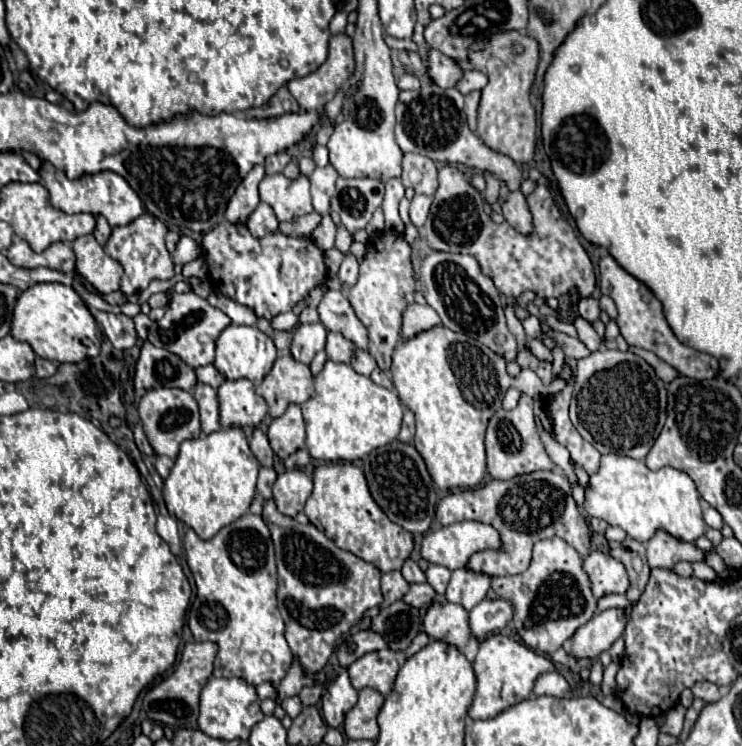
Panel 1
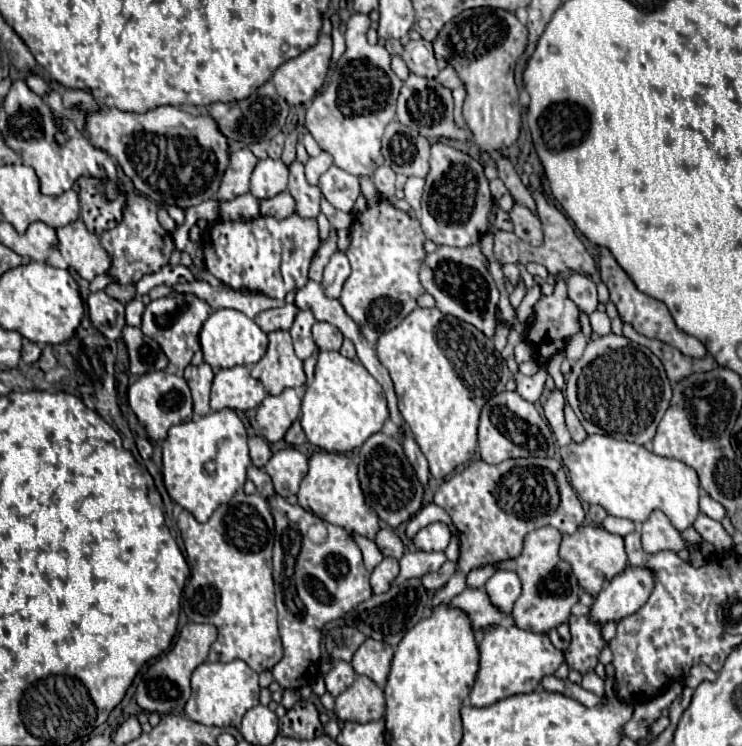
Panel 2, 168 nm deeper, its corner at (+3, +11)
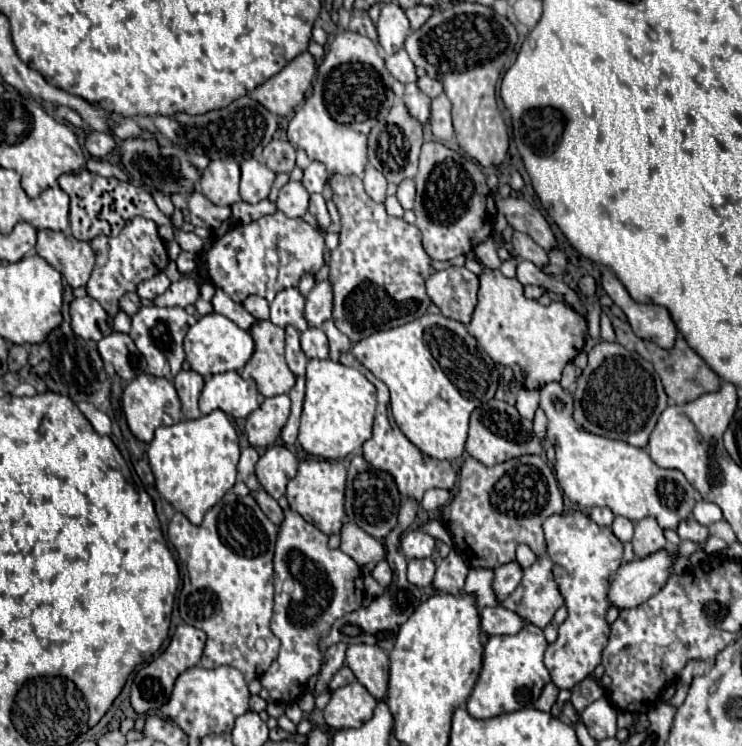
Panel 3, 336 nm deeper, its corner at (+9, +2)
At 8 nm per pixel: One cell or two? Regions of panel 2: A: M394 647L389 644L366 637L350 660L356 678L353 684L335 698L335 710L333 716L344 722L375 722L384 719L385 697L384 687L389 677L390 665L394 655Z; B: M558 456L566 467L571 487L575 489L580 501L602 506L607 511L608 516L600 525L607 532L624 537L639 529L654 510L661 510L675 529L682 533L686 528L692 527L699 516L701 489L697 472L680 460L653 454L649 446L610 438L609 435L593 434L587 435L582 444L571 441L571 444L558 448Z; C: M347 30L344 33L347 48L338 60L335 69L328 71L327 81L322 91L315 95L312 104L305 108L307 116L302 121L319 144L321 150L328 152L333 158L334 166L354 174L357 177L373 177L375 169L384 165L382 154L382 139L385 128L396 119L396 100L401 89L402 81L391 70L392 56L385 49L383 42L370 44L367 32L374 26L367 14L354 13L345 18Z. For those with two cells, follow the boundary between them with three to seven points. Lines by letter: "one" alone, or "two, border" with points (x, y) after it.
A: two, border (356, 675), (367, 675), (383, 689)
B: two, border (608, 515), (630, 519), (638, 528)
C: one

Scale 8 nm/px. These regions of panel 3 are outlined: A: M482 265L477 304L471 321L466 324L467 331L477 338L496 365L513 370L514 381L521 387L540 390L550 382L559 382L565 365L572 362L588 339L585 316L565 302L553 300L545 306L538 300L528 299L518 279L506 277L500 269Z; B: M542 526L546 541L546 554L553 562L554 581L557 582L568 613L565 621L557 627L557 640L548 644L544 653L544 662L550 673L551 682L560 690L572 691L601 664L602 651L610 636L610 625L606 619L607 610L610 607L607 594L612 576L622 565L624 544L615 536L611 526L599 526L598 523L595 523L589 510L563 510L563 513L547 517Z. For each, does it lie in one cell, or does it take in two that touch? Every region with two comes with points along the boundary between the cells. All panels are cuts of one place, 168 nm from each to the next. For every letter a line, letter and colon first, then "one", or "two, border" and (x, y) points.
A: one
B: one

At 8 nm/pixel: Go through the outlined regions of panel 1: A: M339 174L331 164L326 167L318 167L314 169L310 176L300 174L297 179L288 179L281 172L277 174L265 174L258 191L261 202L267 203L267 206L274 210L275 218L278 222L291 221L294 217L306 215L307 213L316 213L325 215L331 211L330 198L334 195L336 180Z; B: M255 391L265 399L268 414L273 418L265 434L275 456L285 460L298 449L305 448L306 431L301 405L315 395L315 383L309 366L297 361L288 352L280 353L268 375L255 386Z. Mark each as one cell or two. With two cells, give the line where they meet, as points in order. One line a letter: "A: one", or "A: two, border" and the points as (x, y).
A: two, border (308, 176), (308, 190), (314, 210)
B: two, border (300, 406), (291, 403), (283, 413), (273, 418)

